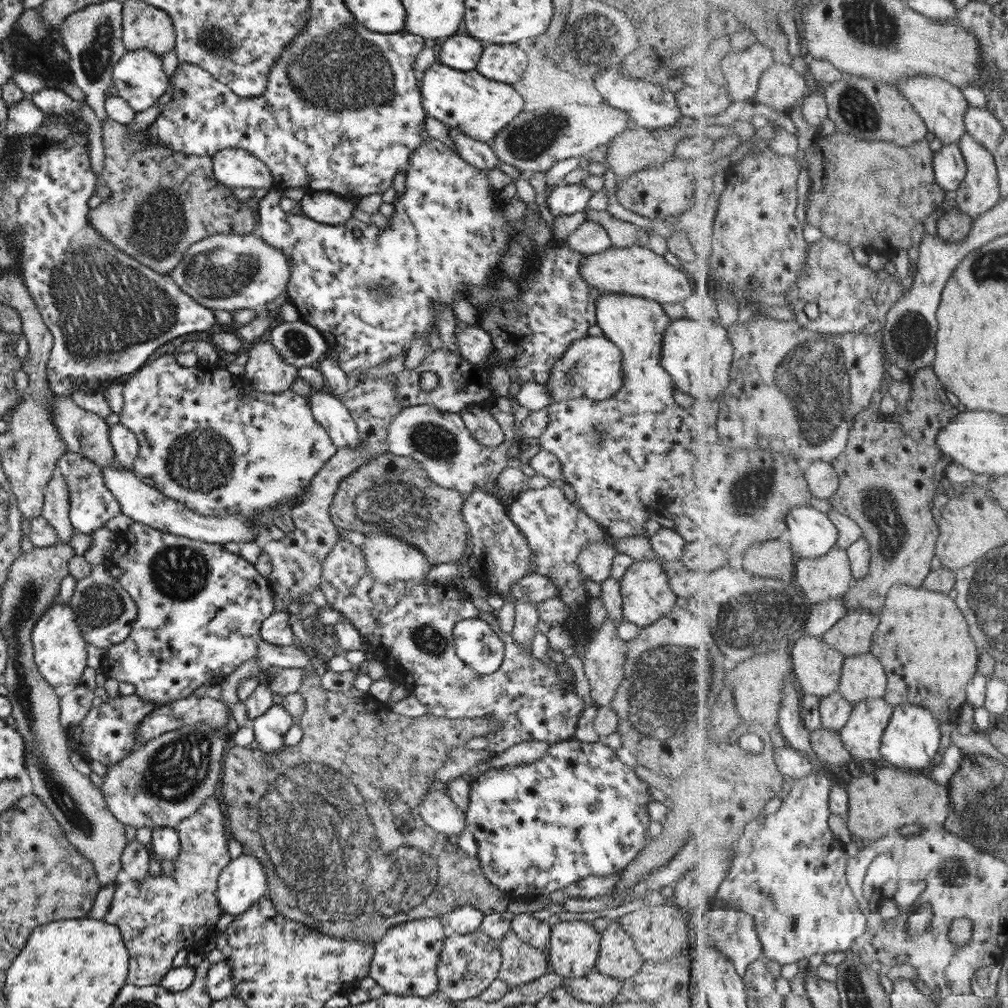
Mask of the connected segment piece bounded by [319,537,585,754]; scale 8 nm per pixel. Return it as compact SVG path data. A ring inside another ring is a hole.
M343 537L336 541L322 560L319 584L321 594L329 606L325 608L341 612L348 618L363 637L373 658L399 674L402 684L426 708L427 713L450 719L487 717L493 722L493 729L485 735L487 740L485 749L489 752L497 754L507 750L509 746L528 740L553 743L574 738L577 720L585 709L585 705L573 691L573 677L572 679L559 677L551 667L531 657L530 645L519 645L512 639L510 633L501 631L496 617L475 608L468 594L459 585L453 583L431 585L416 580L395 582L389 586L381 584L373 580L369 574L361 548L355 547ZM463 619L485 621L503 643L502 661L495 672L477 674L456 657L452 628L457 621Z

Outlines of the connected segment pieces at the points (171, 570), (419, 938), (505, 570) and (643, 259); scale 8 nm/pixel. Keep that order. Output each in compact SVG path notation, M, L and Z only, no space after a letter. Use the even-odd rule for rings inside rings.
M131 522L129 526L124 531L119 531L115 533L115 540L114 540L114 552L113 555L109 555L105 565L108 569L108 573L113 579L115 580L115 583L117 585L121 585L123 589L125 589L125 593L130 596L130 599L135 603L136 606L136 617L135 620L132 622L130 631L128 632L128 635L126 636L126 640L122 640L119 642L119 644L114 644L111 646L108 646L106 648L106 651L104 653L104 657L102 658L102 661L100 662L100 671L102 674L109 679L116 680L117 682L129 682L129 684L133 684L135 688L136 695L139 698L142 698L142 700L152 700L152 702L158 703L158 704L163 704L165 705L166 702L169 703L170 701L174 701L177 699L185 698L190 694L190 692L193 692L196 688L199 688L201 685L215 685L218 682L220 682L225 676L228 674L231 674L237 666L241 664L241 662L245 661L257 661L260 666L260 670L262 672L265 671L266 668L272 667L274 669L278 668L306 668L310 667L312 665L319 666L321 662L318 662L316 659L317 658L311 658L309 657L306 652L303 650L303 647L301 648L300 645L297 644L291 644L289 646L275 646L274 644L267 644L266 642L263 642L261 640L259 629L260 629L260 624L262 623L263 620L266 619L267 616L269 616L272 613L272 599L273 599L273 593L271 593L271 587L269 587L269 582L268 578L265 576L261 576L257 571L256 568L254 567L253 564L250 562L247 562L246 560L243 560L238 553L237 554L231 554L230 552L227 552L225 549L222 548L221 544L209 544L207 542L201 542L200 540L191 540L190 538L185 538L183 536L177 536L177 535L172 535L169 534L168 532L163 532L163 531L158 531L155 528L147 527L144 526L143 524L138 524L137 522Z
M444 918L418 919L391 926L383 937L374 943L374 954L369 966L372 978L383 992L393 996L417 996L427 998L437 990L437 962L445 940Z
M475 490L464 496L461 506L461 519L471 534L466 558L472 572L489 590L501 595L509 594L509 588L519 582L519 577L533 572L535 566L530 562L530 550L524 536L507 517L506 507L495 496Z
M646 246L609 247L597 254L587 254L580 260L579 274L583 282L605 293L640 296L654 300L675 311L679 303L697 288L699 268L682 268L669 264L662 256L653 254Z

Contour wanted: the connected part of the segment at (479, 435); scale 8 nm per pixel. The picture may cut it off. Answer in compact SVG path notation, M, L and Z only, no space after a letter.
M469 405L461 409L458 415L479 445L494 450L504 442L497 418L489 415L485 405Z

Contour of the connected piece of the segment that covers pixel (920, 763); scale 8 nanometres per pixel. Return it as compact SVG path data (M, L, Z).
M901 704L895 708L889 727L882 738L882 759L900 768L926 771L932 768L942 753L940 721L927 708Z

